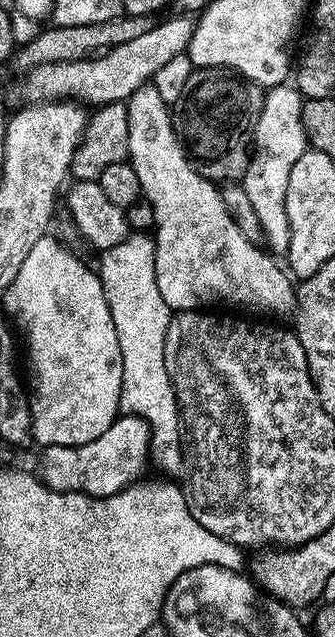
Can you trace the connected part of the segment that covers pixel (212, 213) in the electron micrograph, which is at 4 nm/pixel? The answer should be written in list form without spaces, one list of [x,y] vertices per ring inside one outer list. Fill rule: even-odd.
[[[153,83],[141,85],[125,102],[125,107],[128,111],[128,160],[140,178],[143,198],[152,203],[154,211],[152,236],[156,247],[156,287],[160,287],[164,303],[168,303],[171,311],[202,311],[207,307],[222,307],[218,305],[226,304],[235,305],[238,309],[251,309],[254,315],[293,314],[296,309],[296,285],[291,274],[283,266],[282,270],[265,248],[244,239],[240,227],[232,223],[228,207],[224,207],[219,186],[199,175],[193,161],[182,148],[178,134],[174,132],[173,120],[166,119],[162,129],[158,129],[158,116],[169,118],[172,109],[157,93]]]

